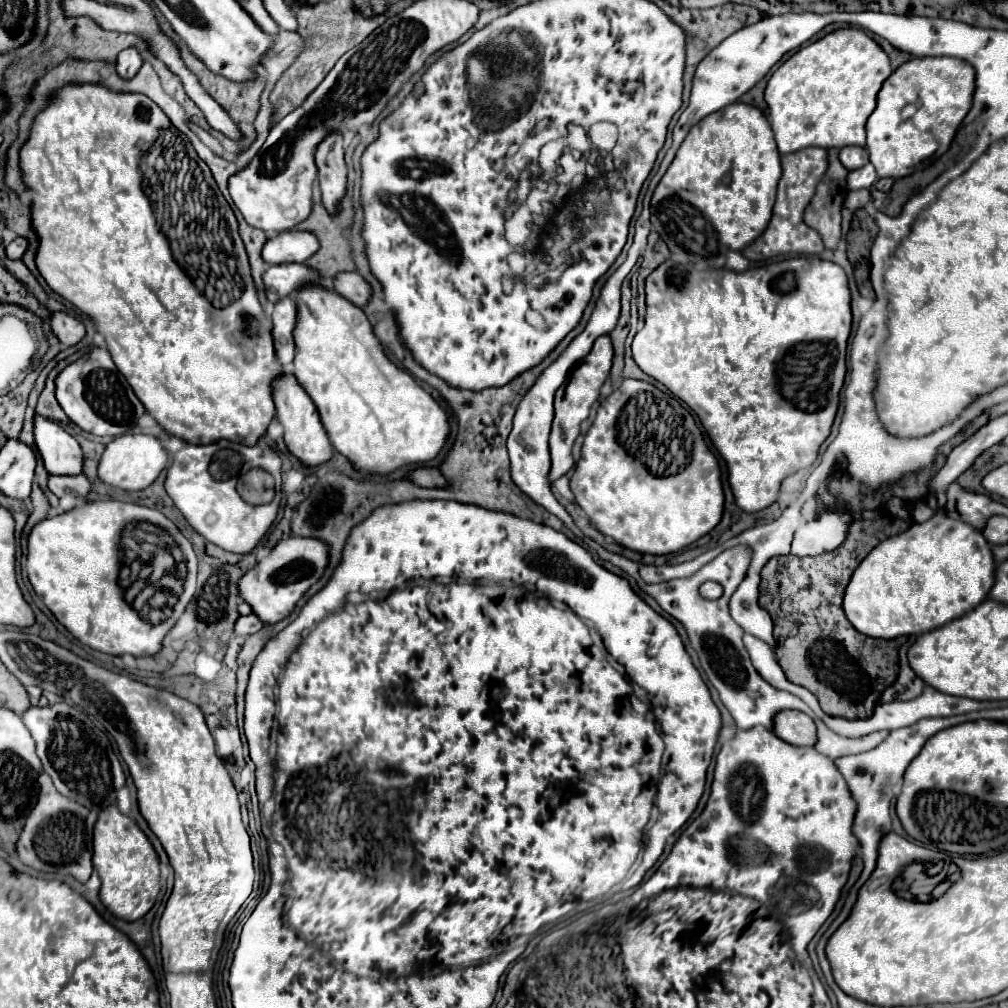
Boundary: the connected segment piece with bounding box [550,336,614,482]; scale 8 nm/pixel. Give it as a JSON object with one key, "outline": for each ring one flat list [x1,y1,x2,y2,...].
{"outline":[[600,336,592,350,588,352,588,356,572,370,570,378,566,380,566,384,556,392,556,400,554,400,554,408,556,408,556,416,554,416,554,424,552,424,552,434,550,434,550,454,552,454,552,470,550,470,550,482,554,482,558,476,566,474,572,464,572,444,576,440,576,436,580,434,580,424,588,418,592,404,598,400,600,388,604,384,604,380,608,378,608,372,612,368,612,342,608,336]]}

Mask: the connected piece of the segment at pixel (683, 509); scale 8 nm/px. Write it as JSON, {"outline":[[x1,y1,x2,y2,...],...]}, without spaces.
{"outline":[[624,380,608,398,604,398,598,406,596,418,592,422,592,426,588,428,588,432,584,434,584,444,582,444,582,452,580,458,576,460,574,472,570,476,570,490,576,498,576,504,586,512,586,516,590,518,590,522,604,534,604,536,612,536,618,544,636,550,636,552,644,552,644,554,672,554,678,552,682,548,686,548,688,544,696,542,700,536,708,534,722,516,724,510,724,494,722,494,722,482,720,482,720,466,716,456,710,452,710,448,706,448,704,436,696,426,696,420,692,416,692,412,672,394,658,390,654,384,642,382,642,380]]}

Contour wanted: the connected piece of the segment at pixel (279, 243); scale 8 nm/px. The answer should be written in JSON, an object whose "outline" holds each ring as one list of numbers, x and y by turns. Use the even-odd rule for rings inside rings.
{"outline":[[280,232,266,240,262,258,268,264,306,262,318,250,318,240,310,232]]}

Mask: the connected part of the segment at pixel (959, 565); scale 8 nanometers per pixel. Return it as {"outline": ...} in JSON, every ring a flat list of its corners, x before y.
{"outline":[[934,496,928,498,927,504,934,510,930,520,912,524,906,532,880,542,852,574,842,607,850,624,864,636,898,638,940,628,986,600,986,594,994,584,994,558,990,552,990,542,986,542,982,532,966,526,964,522,952,520,944,512,937,510]]}

